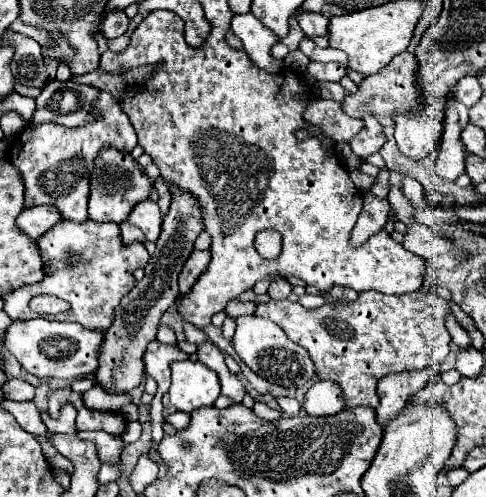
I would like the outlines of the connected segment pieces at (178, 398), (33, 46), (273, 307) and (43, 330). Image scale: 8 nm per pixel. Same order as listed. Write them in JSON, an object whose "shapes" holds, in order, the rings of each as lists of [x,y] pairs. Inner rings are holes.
{"shapes":[[[[183,360],[171,364],[171,404],[181,412],[213,406],[221,390],[219,378],[199,360]]],[[[9,30],[3,34],[3,40],[7,40],[15,48],[15,62],[11,62],[15,82],[33,88],[43,88],[51,80],[51,76],[47,72],[47,62],[41,56],[41,46],[33,38]]],[[[359,292],[359,298],[351,304],[323,304],[319,308],[303,308],[299,302],[293,300],[271,300],[267,304],[257,306],[257,316],[273,320],[277,326],[281,326],[287,336],[303,346],[315,366],[315,374],[321,380],[335,380],[345,394],[347,408],[355,406],[371,406],[377,408],[377,380],[385,374],[399,374],[399,372],[411,372],[425,368],[435,362],[443,362],[449,352],[451,336],[445,328],[445,314],[447,314],[447,302],[437,296],[435,292],[409,292],[409,294],[381,294],[381,292]]],[[[45,318],[13,320],[3,332],[3,344],[19,364],[39,378],[65,378],[75,380],[95,372],[97,352],[103,334],[97,330],[85,330],[77,322],[49,322]]]]}

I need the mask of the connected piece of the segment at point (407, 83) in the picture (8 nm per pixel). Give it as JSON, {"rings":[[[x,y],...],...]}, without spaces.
{"rings":[[[401,52],[391,60],[391,64],[387,68],[383,68],[381,72],[365,78],[363,84],[357,88],[357,92],[345,96],[341,108],[347,116],[353,116],[353,118],[363,118],[367,114],[393,116],[395,112],[417,112],[419,110],[417,104],[421,104],[419,102],[421,92],[417,90],[415,80],[417,80],[415,56],[411,52]]]}

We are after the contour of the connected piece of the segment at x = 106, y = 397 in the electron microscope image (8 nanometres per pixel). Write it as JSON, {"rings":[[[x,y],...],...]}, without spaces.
{"rings":[[[91,388],[87,392],[83,392],[83,404],[91,410],[101,410],[101,412],[117,412],[117,408],[121,408],[123,404],[131,402],[129,396],[117,396],[117,394],[107,394],[105,390],[99,388]]]}

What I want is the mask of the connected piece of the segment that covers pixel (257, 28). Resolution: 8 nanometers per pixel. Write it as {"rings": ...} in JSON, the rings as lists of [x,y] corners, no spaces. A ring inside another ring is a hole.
{"rings":[[[241,14],[233,16],[231,30],[241,38],[245,52],[251,56],[251,60],[265,72],[281,72],[283,62],[275,60],[271,56],[271,46],[277,42],[277,36],[269,32],[269,28],[263,28],[261,22],[253,14]]]}

